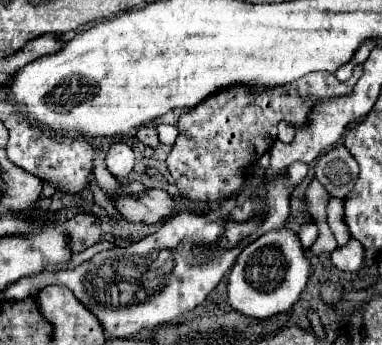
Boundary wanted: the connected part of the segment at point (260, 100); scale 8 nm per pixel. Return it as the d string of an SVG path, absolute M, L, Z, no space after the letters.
M361 66L353 70L351 80L345 83L333 76L335 82L329 82L327 90L309 98L299 98L291 90L281 96L283 88L271 90L269 94L217 94L217 98L209 98L209 102L201 102L201 106L185 112L177 124L177 142L167 157L179 192L189 200L201 202L217 202L237 194L245 186L243 170L255 164L273 146L277 140L277 124L281 120L293 124L295 128L305 126L311 108L317 102L347 94L359 76Z

